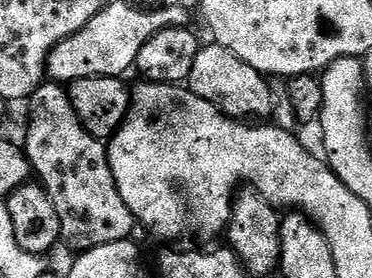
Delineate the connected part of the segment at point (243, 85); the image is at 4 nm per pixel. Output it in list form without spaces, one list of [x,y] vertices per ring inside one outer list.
[[[217,43],[203,44],[199,48],[188,88],[190,92],[200,95],[208,103],[212,103],[225,117],[235,119],[266,119],[271,116],[272,91],[270,81],[265,73],[256,71],[256,67],[248,67],[244,59],[236,59],[232,51]]]

